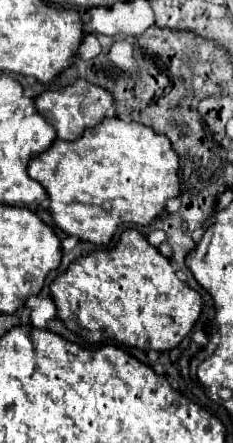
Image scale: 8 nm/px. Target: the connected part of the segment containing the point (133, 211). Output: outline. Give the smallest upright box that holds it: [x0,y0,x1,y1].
[28,117,180,245]

